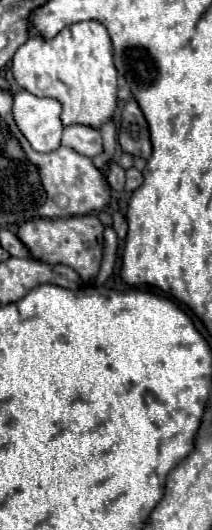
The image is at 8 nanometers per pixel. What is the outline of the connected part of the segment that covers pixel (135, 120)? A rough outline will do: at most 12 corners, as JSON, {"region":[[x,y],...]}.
{"region":[[136,100],[122,108],[118,142],[132,156],[152,154]]}

